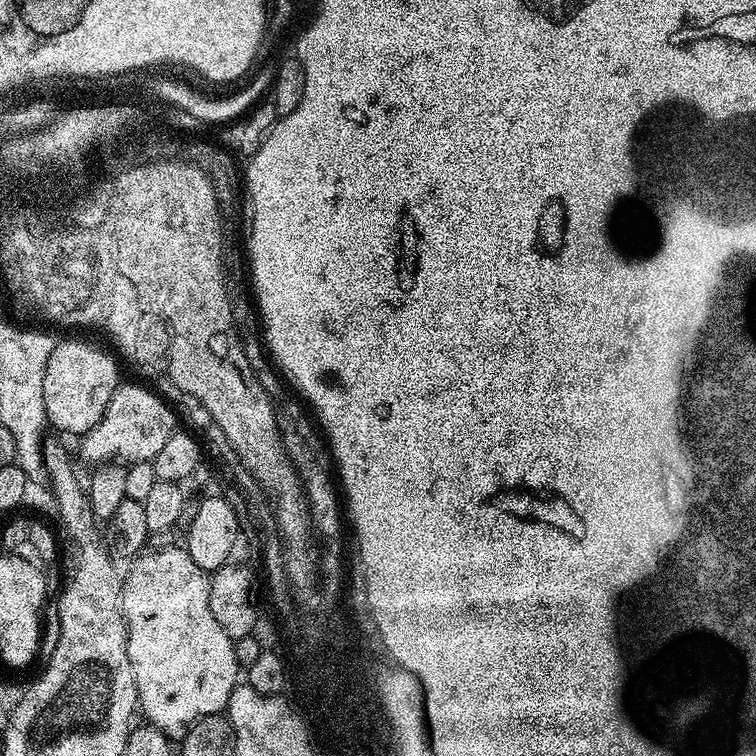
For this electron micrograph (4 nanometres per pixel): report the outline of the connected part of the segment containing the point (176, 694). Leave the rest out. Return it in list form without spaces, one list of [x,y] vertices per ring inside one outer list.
[[[175,546],[173,548],[158,549],[156,551],[145,551],[132,566],[133,568],[129,570],[128,576],[126,572],[120,585],[120,605],[122,606],[122,614],[124,615],[126,630],[128,631],[128,657],[130,658],[130,666],[134,674],[134,682],[136,683],[138,708],[142,716],[144,712],[143,719],[147,723],[154,725],[158,731],[163,732],[169,738],[180,738],[183,737],[184,733],[197,720],[202,719],[204,716],[215,716],[223,713],[227,709],[230,694],[238,683],[238,677],[236,677],[238,665],[234,658],[234,650],[232,649],[234,642],[224,633],[222,626],[218,626],[218,621],[214,619],[214,614],[210,614],[209,573],[203,572],[194,562],[194,558],[190,558],[187,547]]]

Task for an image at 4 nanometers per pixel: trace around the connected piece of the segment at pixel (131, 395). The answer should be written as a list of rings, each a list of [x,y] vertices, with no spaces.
[[[124,382],[117,387],[116,392],[110,398],[110,402],[99,422],[79,437],[80,456],[86,463],[92,464],[91,466],[100,466],[105,462],[112,461],[124,462],[120,460],[129,460],[132,464],[138,463],[139,460],[150,462],[158,454],[158,450],[162,450],[162,446],[166,442],[166,434],[177,431],[177,428],[175,414],[150,389],[143,388],[140,384],[127,384],[127,382]]]

